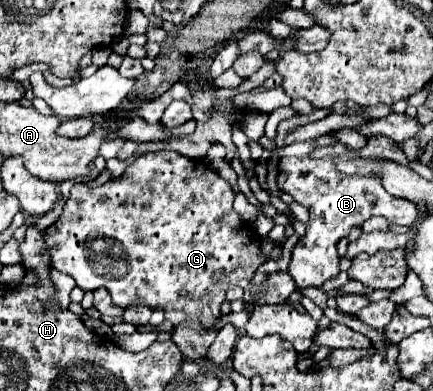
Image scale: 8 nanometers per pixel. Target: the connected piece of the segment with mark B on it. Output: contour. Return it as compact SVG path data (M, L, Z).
M308 158L304 162L300 160L300 164L280 164L280 167L284 172L278 176L278 188L288 192L294 202L302 204L310 212L306 234L294 246L292 260L288 264L288 274L296 282L298 290L322 288L326 280L338 276L340 258L336 254L336 242L346 238L354 226L362 226L372 216L384 216L390 224L400 226L412 226L416 222L416 204L390 196L382 184L378 184L378 176L342 176L340 172L334 172L326 158Z

